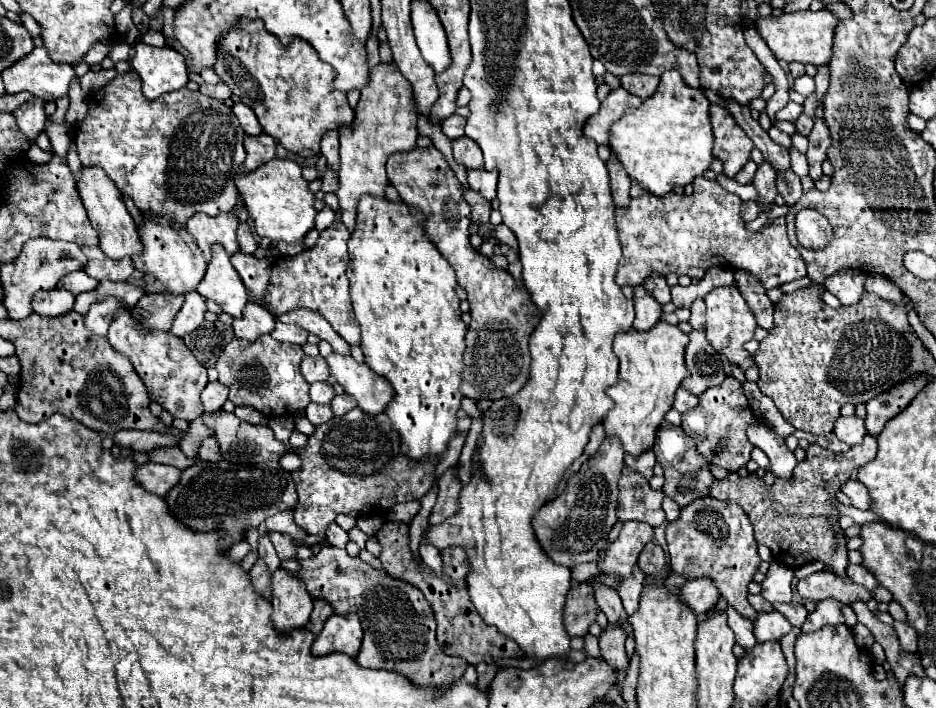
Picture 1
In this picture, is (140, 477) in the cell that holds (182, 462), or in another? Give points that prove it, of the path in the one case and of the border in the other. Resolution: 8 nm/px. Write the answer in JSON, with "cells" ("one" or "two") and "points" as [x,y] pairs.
{"cells":"two","points":[[149,460],[152,461],[152,463],[169,465],[172,467],[177,467],[181,470]]}

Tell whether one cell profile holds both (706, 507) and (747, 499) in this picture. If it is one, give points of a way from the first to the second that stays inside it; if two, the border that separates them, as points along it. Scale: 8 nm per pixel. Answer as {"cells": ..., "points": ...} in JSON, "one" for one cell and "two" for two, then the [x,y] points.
{"cells":"two","points":[[711,496],[714,499],[733,503],[741,507],[749,515],[754,537],[759,544]]}

